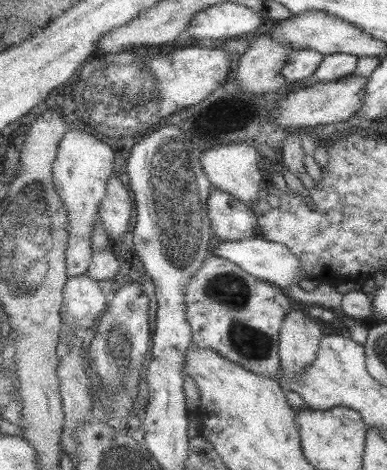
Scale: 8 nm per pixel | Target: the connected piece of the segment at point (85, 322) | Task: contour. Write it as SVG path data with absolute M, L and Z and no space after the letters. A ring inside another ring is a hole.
M86 274L77 275L69 278L63 294L61 315L64 323L70 323L74 329L90 329L93 332L110 302L110 297L104 294L103 283Z

